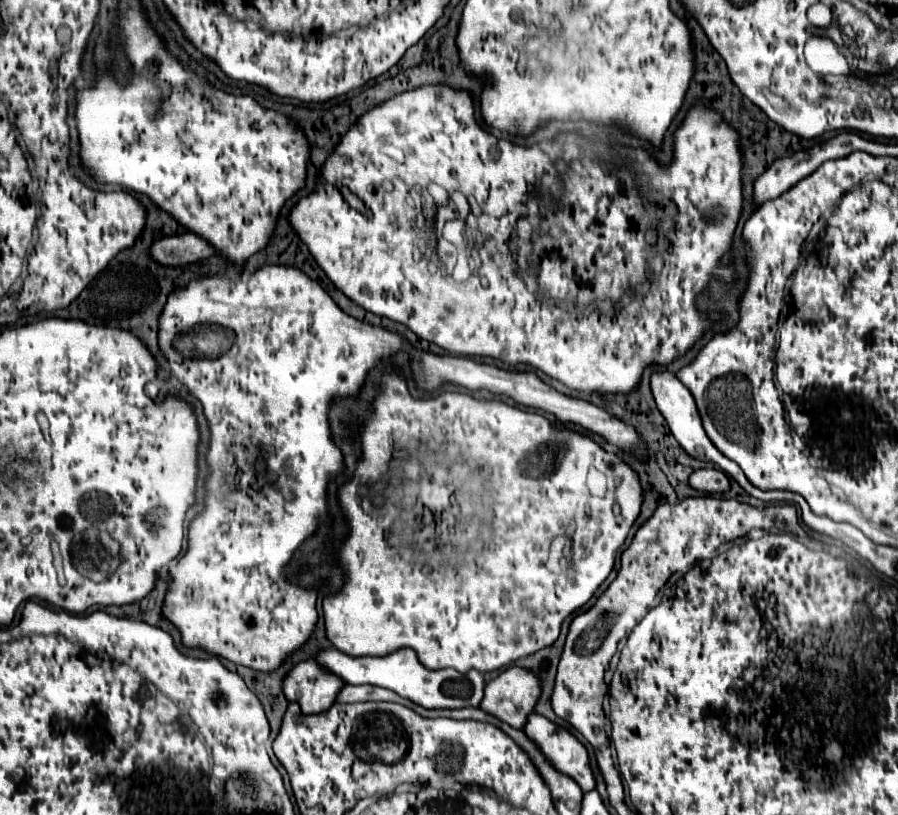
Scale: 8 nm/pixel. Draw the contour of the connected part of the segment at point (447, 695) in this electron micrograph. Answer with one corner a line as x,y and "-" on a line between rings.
338,649
322,651
316,661
338,677
342,677
348,685
378,685
396,691
398,695
410,699
416,705
426,709
462,709
462,707
478,707
484,697
484,677
472,669
468,673
458,673
456,669
438,669
430,671
422,663
418,663
414,649
400,649
390,653
388,657
350,657

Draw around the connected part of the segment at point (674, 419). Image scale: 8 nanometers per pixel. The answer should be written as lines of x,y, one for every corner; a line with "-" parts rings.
668,371
654,373
652,379
650,379
650,385
652,385
652,395
654,395
654,399
656,399
656,405
658,405
660,413
664,415
664,419
668,421
668,427
670,427
672,435
676,437
676,441
682,445
682,449
684,449
688,455
692,455
694,459
704,459
704,461
716,463
722,471
726,471
730,477
734,477
734,479
740,483
740,487
744,487
750,495
754,495
756,499
768,501
768,491
762,491
762,489
754,487
754,485
746,479
746,475
742,473
742,469
740,469
734,461
730,461
726,455
722,455
722,453
714,447
714,443
708,439
708,435
706,435
704,427
702,427
702,419
700,419
700,415
698,415
694,397
692,397
692,393
678,381
676,375
672,375
672,373
668,373

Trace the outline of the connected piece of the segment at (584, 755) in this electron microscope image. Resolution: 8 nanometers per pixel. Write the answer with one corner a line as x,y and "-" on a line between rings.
538,713
530,715
524,731
538,743
538,747
542,747
544,755
558,767
558,771
566,771
566,775
576,779
582,791
596,789
588,751
570,731
556,727
550,719

